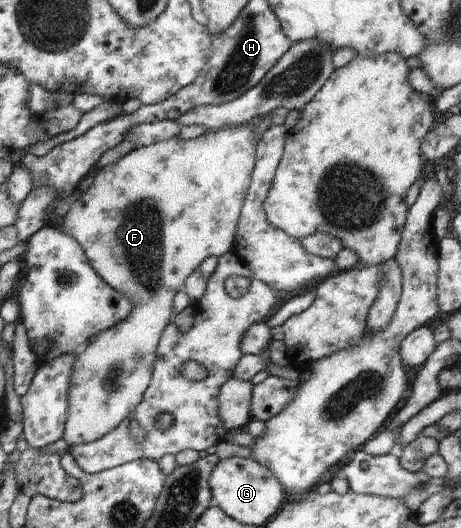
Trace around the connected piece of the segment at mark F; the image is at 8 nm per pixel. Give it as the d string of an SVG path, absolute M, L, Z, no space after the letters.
M257 121L226 127L217 131L206 131L195 139L180 140L178 137L174 137L135 148L114 164L98 170L92 184L80 195L80 198L75 203L71 204L68 214L63 216L59 229L80 243L91 267L106 284L109 284L113 289L116 289L120 294L128 297L134 303L131 313L122 322L116 323L113 327L93 337L81 353L78 352L75 354L75 365L69 378L70 386L68 387L67 394L68 412L63 432L63 438L69 445L81 445L101 439L105 434L116 429L124 419L127 419L128 415L133 414L135 406L142 400L144 391L150 384L160 337L164 329L172 324L172 319L174 318L173 300L176 294L182 290L185 280L192 272L198 269L198 266L202 264L205 258L211 255L219 257L232 250L236 227L241 215L241 208L251 183L252 169L255 167L256 162L256 144L258 144L257 134L255 133L256 123Z

